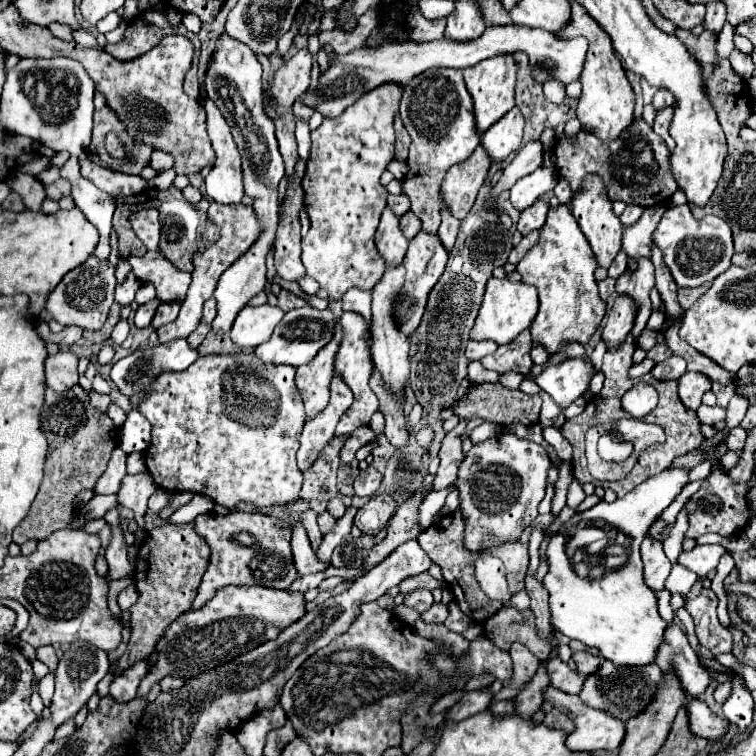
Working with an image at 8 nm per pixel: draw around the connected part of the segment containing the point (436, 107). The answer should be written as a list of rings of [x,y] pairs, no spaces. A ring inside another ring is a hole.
[[[441,68],[425,70],[405,84],[401,98],[401,120],[411,136],[409,148],[409,174],[403,182],[403,192],[411,200],[411,212],[423,222],[425,232],[437,232],[441,224],[441,182],[447,170],[463,162],[481,144],[473,114],[473,98],[463,82],[463,70]]]

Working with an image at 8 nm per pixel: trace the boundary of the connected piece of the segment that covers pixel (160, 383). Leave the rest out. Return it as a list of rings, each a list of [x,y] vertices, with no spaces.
[[[249,352],[235,356],[209,354],[197,358],[183,372],[165,372],[157,376],[149,396],[139,404],[139,412],[153,424],[151,446],[145,450],[145,464],[157,486],[169,492],[187,490],[203,494],[227,508],[233,508],[237,502],[253,502],[257,506],[291,504],[299,498],[303,474],[297,468],[295,452],[305,424],[305,408],[295,384],[297,368],[277,366],[275,392],[271,384],[265,382],[265,374],[257,368],[263,368],[263,364],[257,362],[257,358],[249,358]]]

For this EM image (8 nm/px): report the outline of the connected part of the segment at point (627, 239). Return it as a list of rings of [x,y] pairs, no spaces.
[[[659,202],[655,206],[645,208],[643,218],[637,220],[633,226],[623,228],[623,250],[627,256],[647,256],[649,258],[649,242],[651,234],[657,228],[657,222],[661,220],[663,212],[669,207],[667,202]]]

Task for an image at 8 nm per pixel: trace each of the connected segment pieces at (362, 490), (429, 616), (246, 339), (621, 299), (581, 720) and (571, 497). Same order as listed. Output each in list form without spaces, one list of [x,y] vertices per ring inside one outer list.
[[[367,468],[363,472],[359,472],[359,476],[355,478],[355,494],[361,498],[369,498],[378,493],[379,484],[381,484],[381,474],[375,468]]]
[[[433,604],[429,610],[425,610],[421,614],[423,622],[433,622],[433,624],[441,624],[447,618],[447,606],[445,604]]]
[[[245,306],[235,318],[229,336],[241,350],[251,350],[273,334],[283,314],[279,306]]]
[[[619,294],[615,298],[611,314],[607,316],[607,326],[603,328],[603,340],[607,346],[619,346],[625,340],[635,324],[637,310],[639,302],[635,298],[629,298],[627,294]]]
[[[553,686],[543,692],[543,698],[553,704],[553,708],[571,714],[575,730],[567,736],[565,746],[573,752],[593,752],[593,750],[617,750],[623,736],[625,724],[619,724],[615,718],[601,714],[581,702],[579,696],[565,694]]]
[[[573,480],[571,488],[569,488],[569,494],[567,494],[567,504],[577,508],[583,502],[583,498],[585,498],[585,494],[581,492],[581,484],[577,484],[577,480]]]

